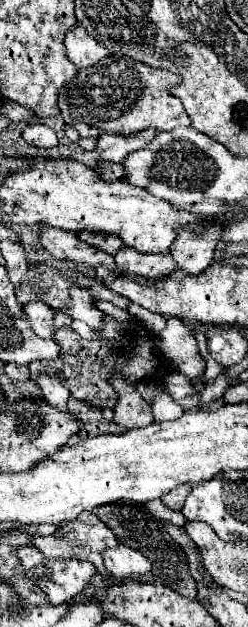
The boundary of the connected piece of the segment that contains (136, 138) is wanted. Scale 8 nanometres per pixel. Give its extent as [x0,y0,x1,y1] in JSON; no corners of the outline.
[92,132,147,162]

